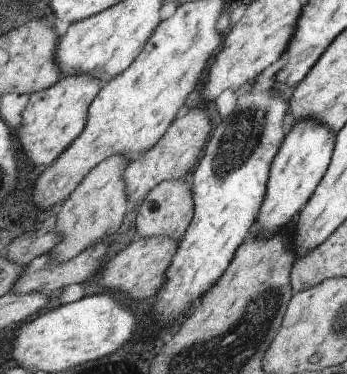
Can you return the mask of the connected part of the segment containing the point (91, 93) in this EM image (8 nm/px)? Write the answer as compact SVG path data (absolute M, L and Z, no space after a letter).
M89 75L64 77L53 88L31 95L24 123L17 130L19 147L32 167L52 166L69 149L89 125L89 109L96 101L104 83Z

